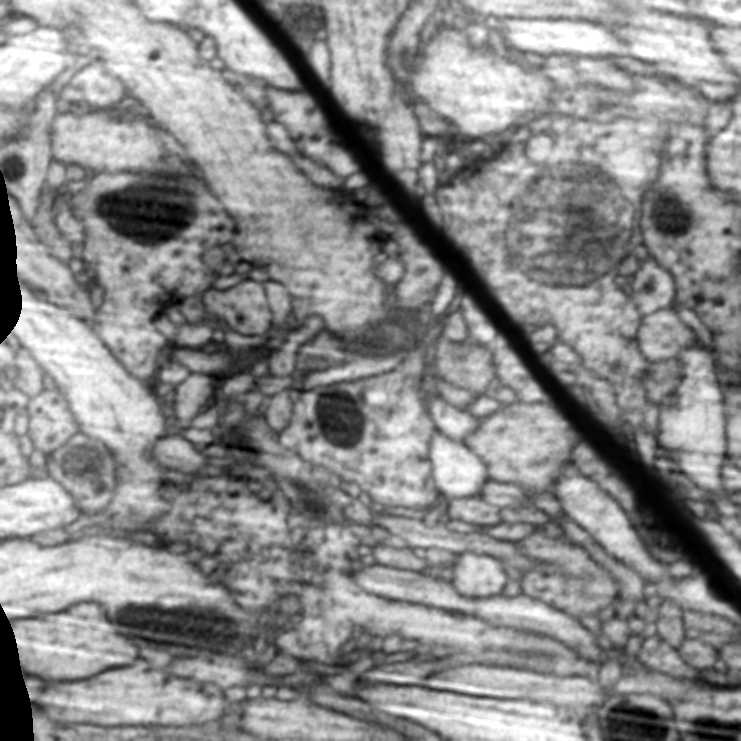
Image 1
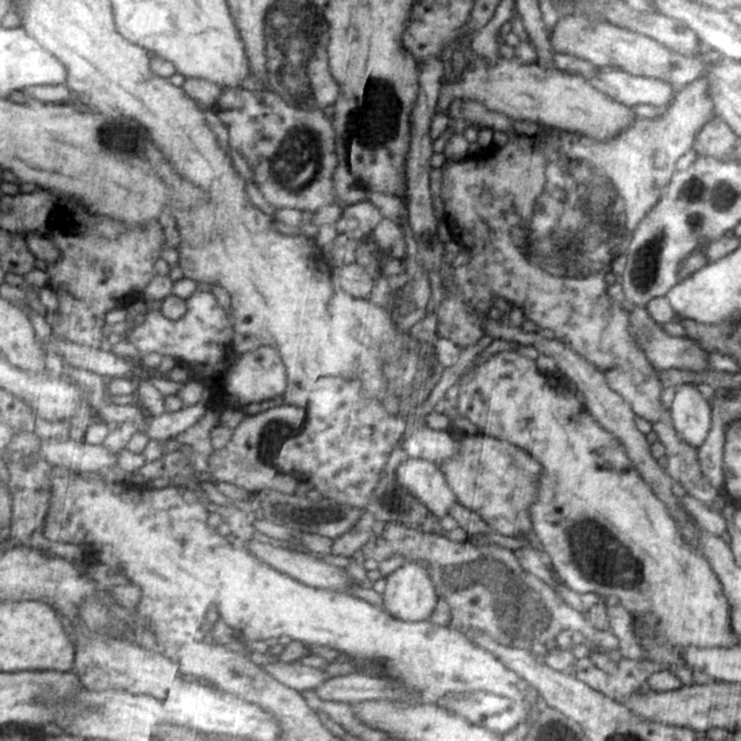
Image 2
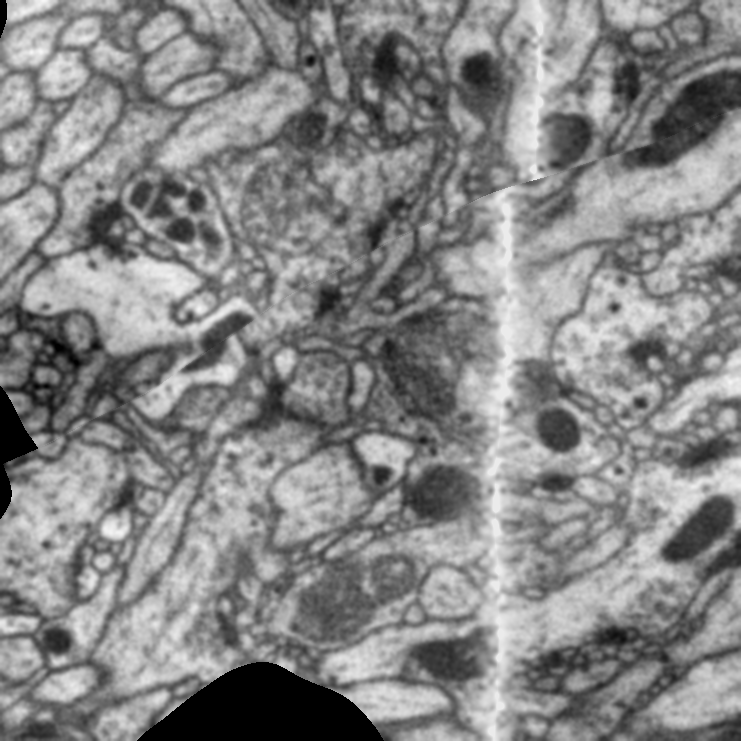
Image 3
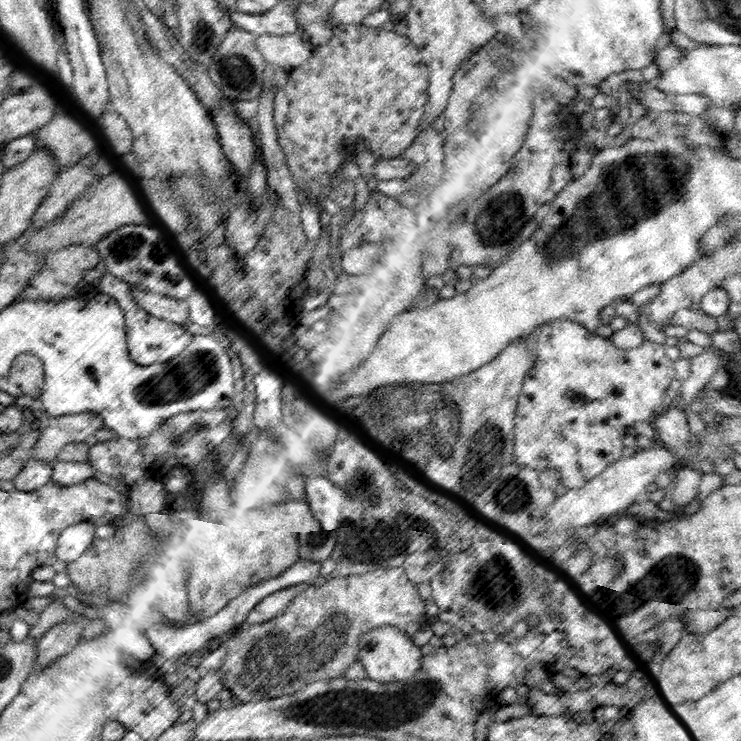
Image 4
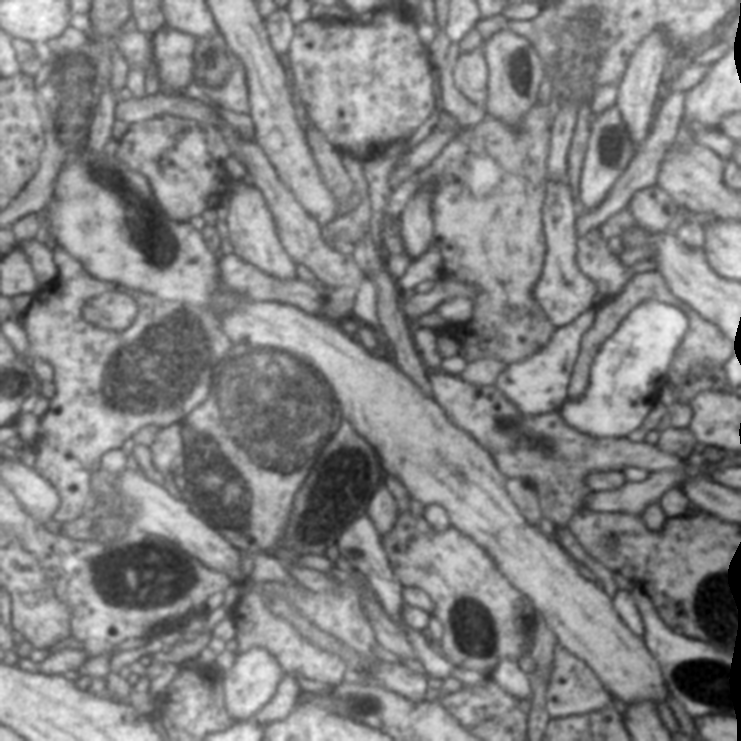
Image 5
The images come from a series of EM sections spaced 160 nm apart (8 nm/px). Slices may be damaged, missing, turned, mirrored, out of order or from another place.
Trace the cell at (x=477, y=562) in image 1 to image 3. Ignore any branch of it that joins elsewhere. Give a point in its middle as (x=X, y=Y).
(x=447, y=594)

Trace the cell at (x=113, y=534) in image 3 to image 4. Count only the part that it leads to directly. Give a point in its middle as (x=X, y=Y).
(x=72, y=543)

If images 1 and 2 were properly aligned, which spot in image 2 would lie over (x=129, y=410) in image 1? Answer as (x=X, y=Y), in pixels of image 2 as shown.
(x=76, y=416)

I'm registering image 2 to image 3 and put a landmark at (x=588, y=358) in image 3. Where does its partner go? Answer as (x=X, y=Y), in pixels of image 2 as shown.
(x=240, y=379)

